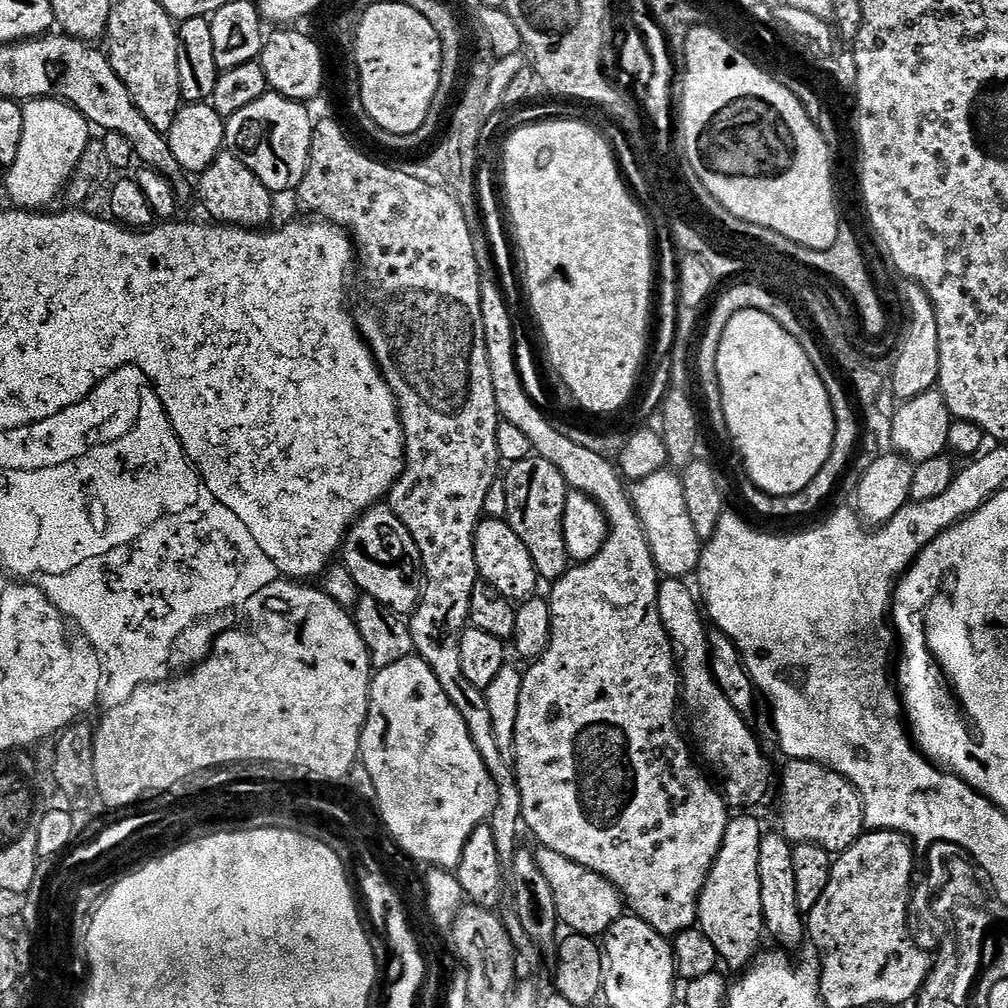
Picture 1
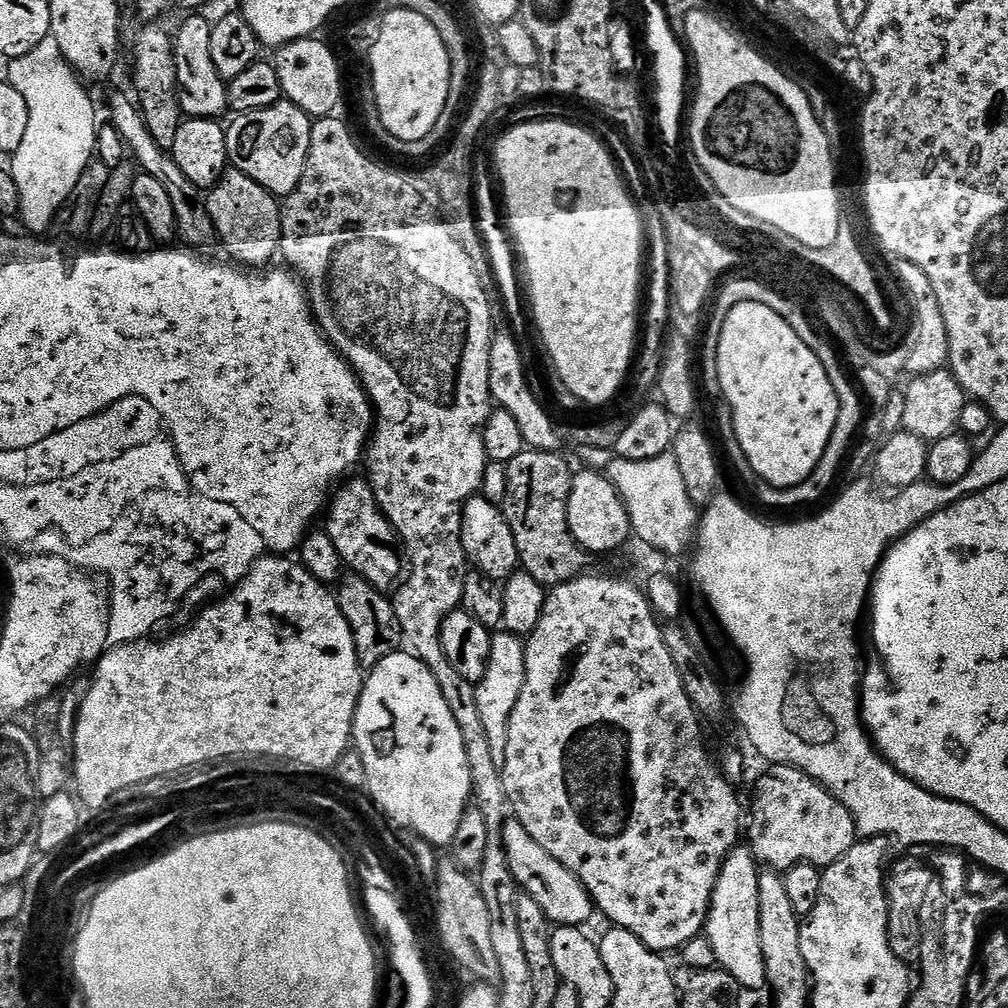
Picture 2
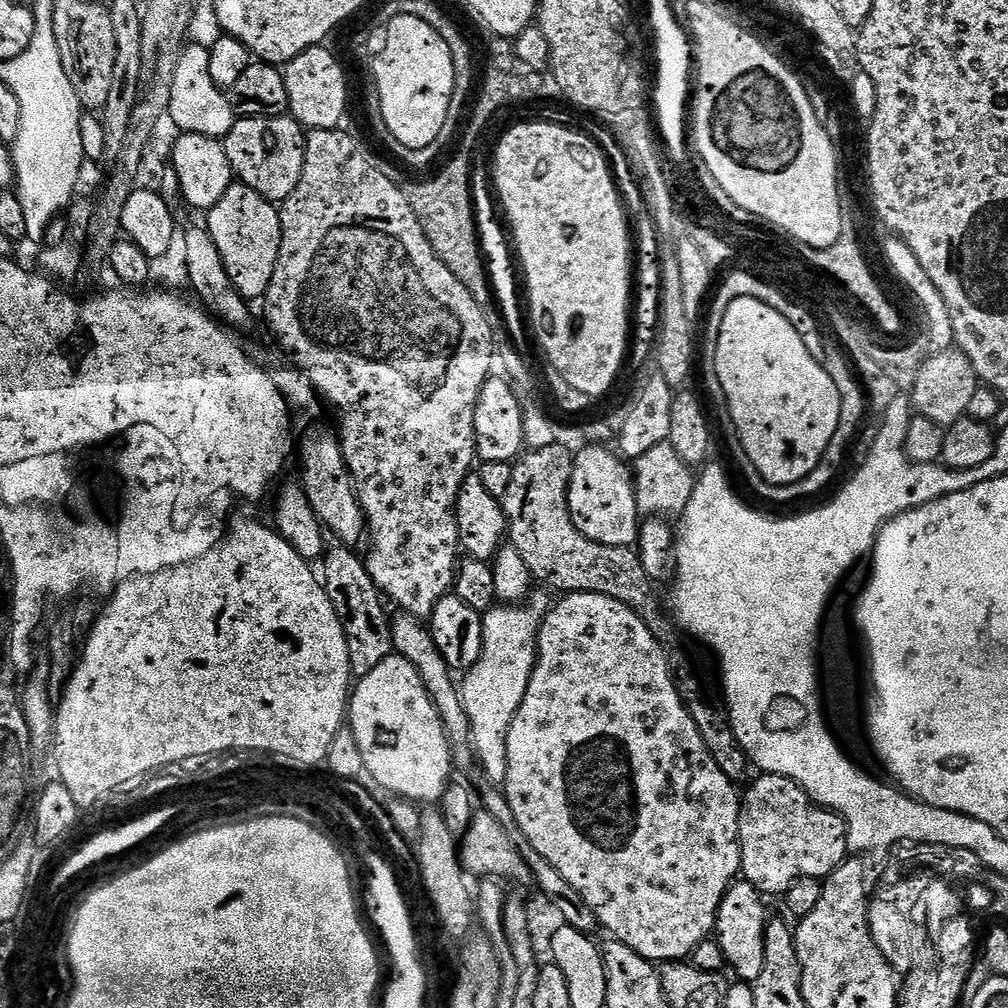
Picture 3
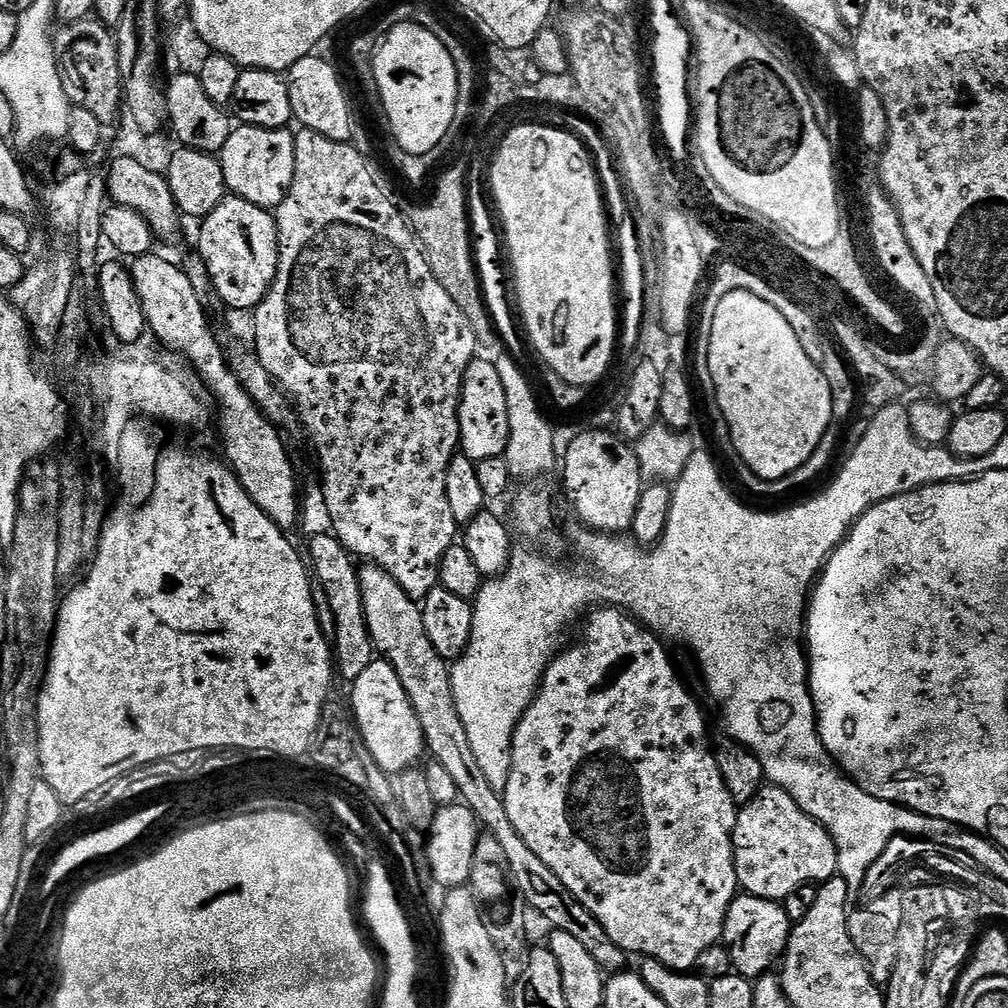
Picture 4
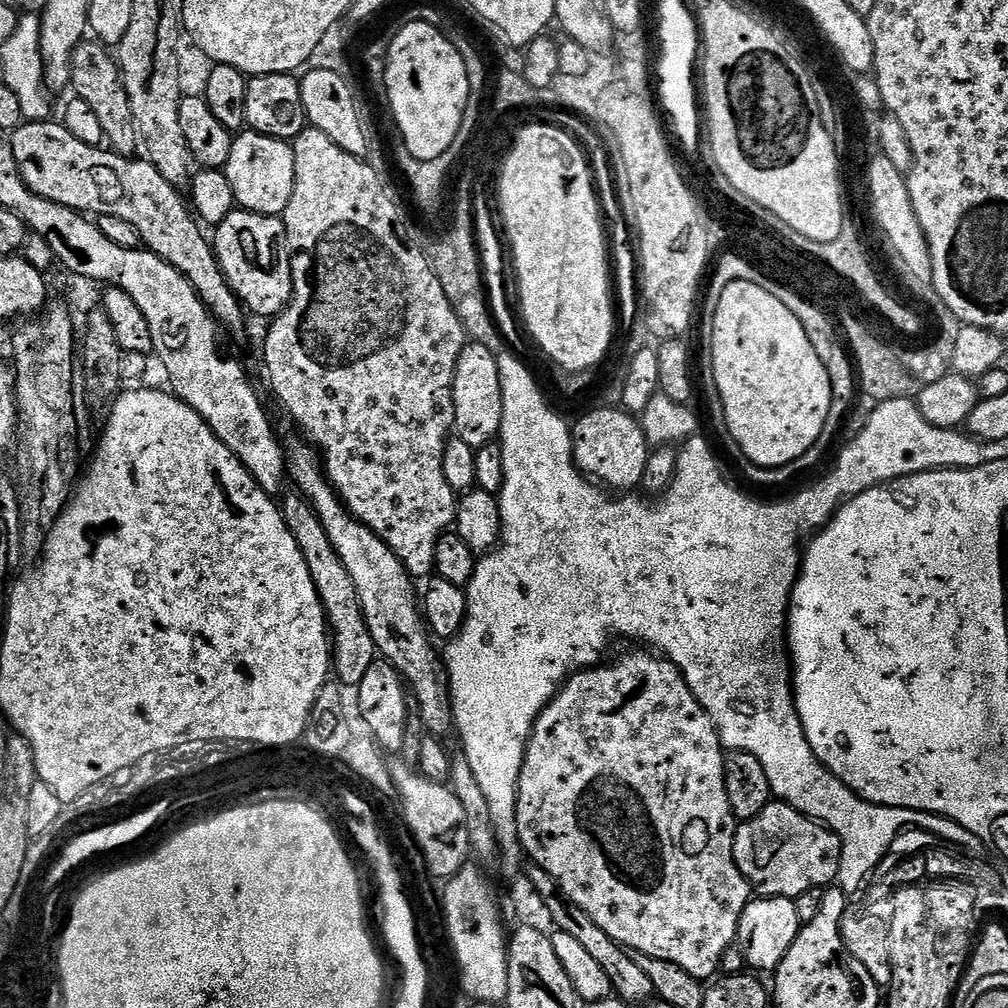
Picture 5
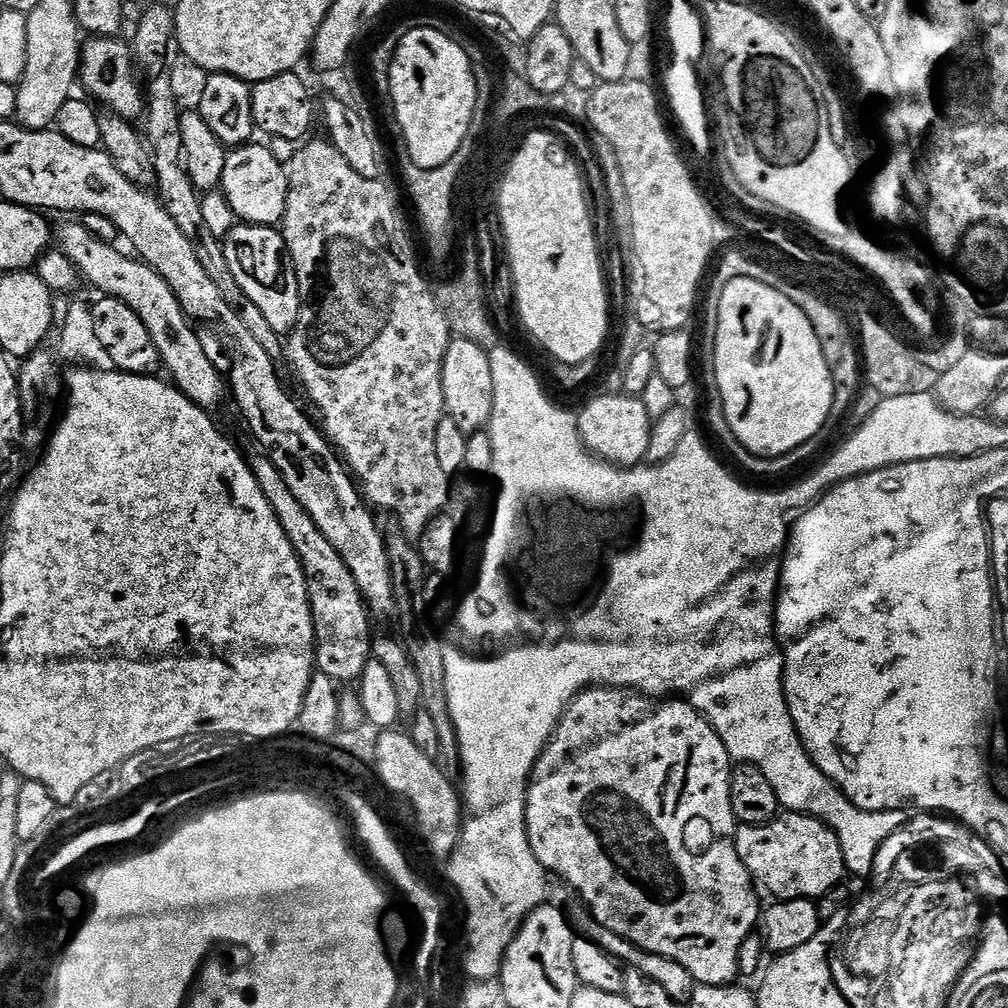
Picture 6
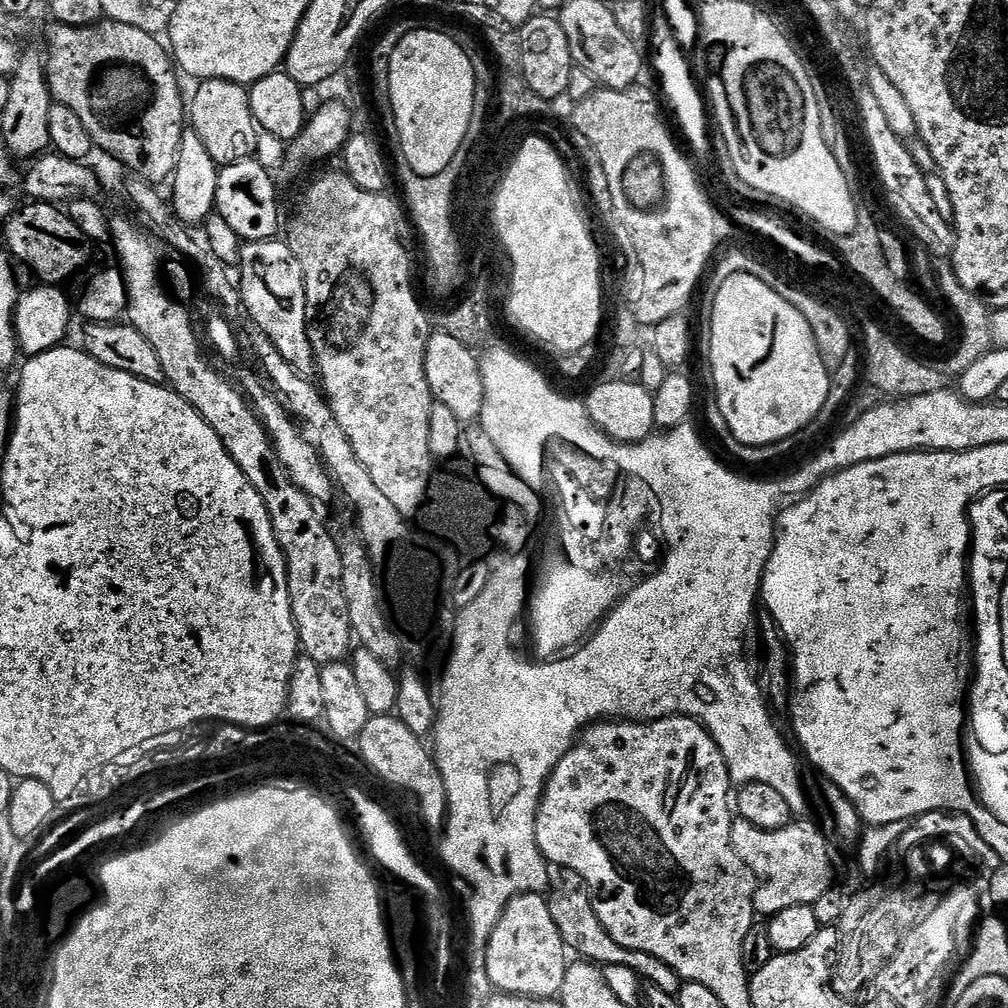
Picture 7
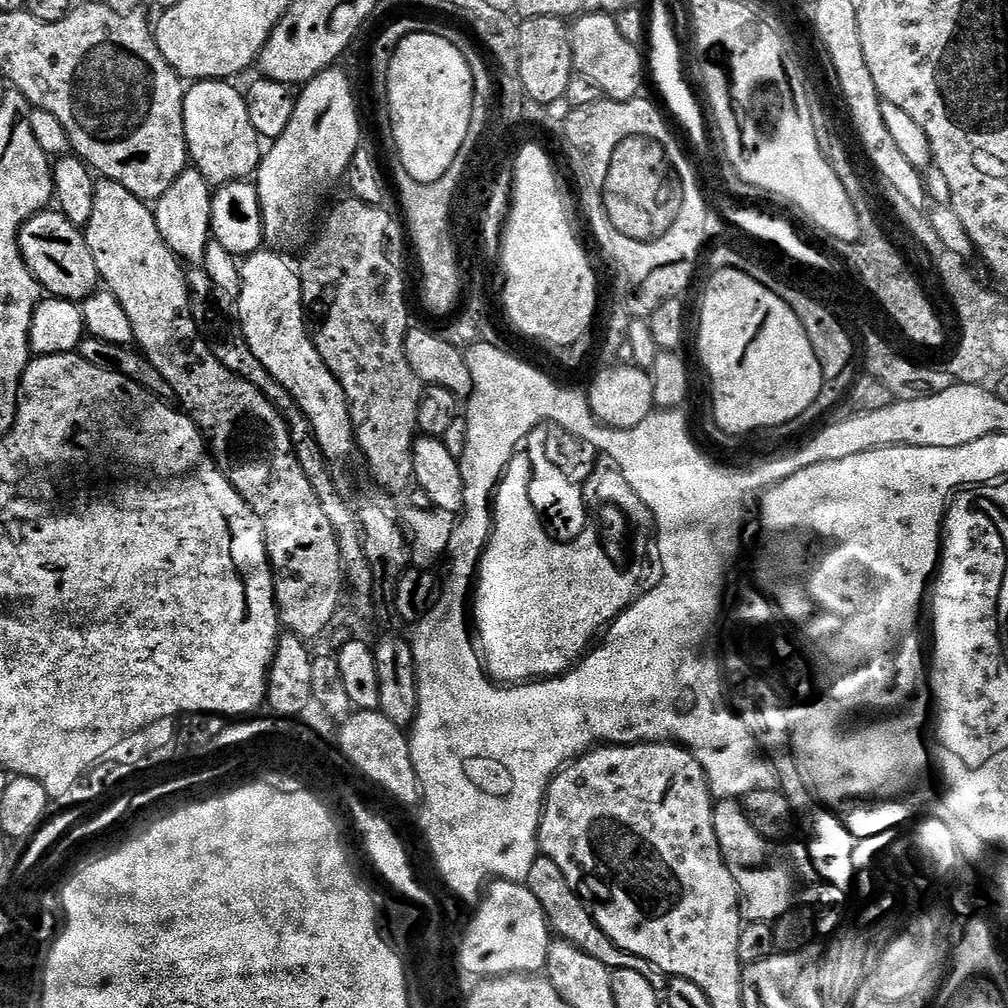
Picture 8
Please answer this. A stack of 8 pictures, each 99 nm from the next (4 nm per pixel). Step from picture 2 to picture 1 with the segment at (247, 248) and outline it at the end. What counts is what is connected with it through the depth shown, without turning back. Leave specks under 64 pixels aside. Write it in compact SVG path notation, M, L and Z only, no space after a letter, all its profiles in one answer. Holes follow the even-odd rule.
M225 150L220 153L218 158L205 172L198 176L198 200L204 203L204 208L209 212L211 219L217 224L230 224L242 228L263 229L264 224L272 216L272 200L274 193L238 158L236 153L231 150ZM200 180L200 184L199 184Z

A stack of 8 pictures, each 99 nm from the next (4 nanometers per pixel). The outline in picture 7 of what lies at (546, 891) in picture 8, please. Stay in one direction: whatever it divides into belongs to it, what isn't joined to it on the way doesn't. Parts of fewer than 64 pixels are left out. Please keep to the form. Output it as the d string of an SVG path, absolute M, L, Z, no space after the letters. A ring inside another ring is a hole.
M556 896L553 900L550 900L550 915L554 926L557 927L558 934L564 939L565 949L572 951L573 948L580 955L577 957L583 958L585 961L597 966L605 964L610 966L630 966L630 970L634 970L641 981L647 982L651 987L662 990L671 996L676 996L679 993L682 981L674 969L666 966L666 962L662 962L650 954L635 952L629 948L623 948L620 944L616 944L614 938L610 938L610 934L602 926L600 919L594 914L576 916L575 906L564 904L563 898Z

